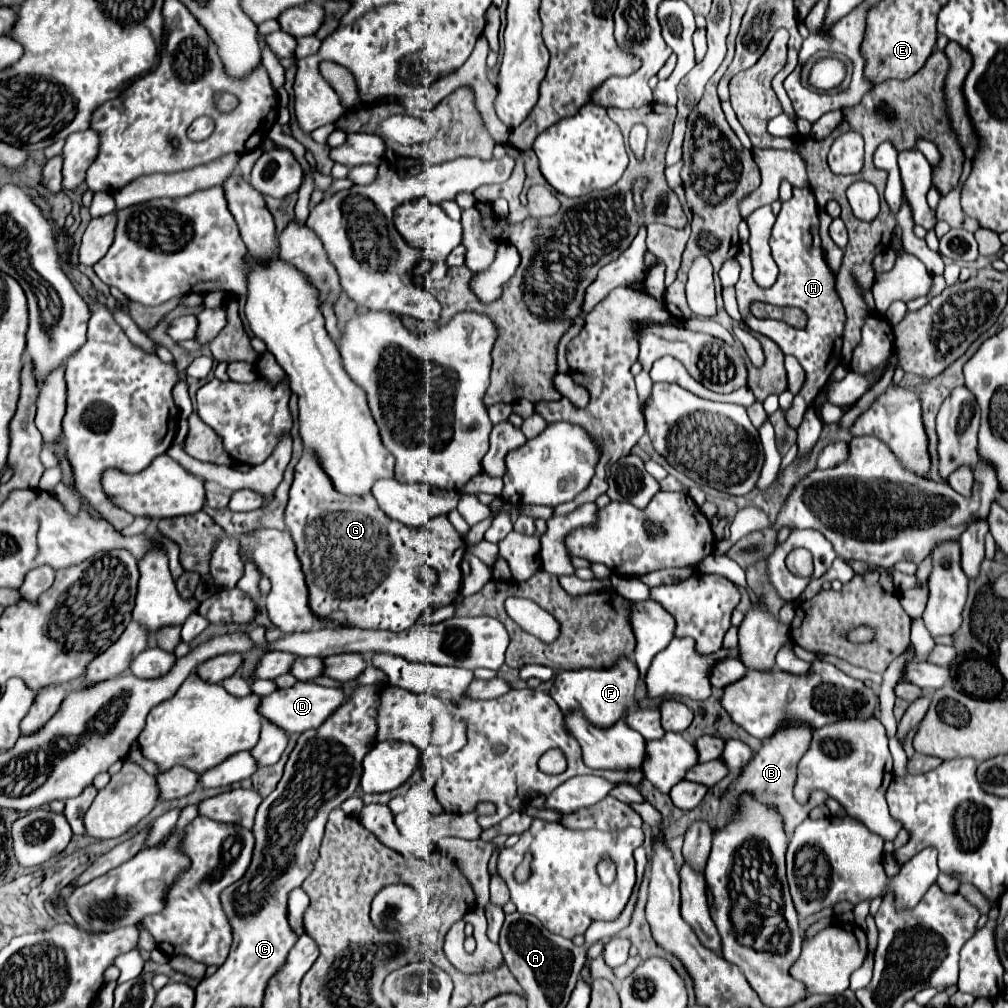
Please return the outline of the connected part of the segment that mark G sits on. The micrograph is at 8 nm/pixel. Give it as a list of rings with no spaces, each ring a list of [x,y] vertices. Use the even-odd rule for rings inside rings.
[[[303,452],[303,458],[295,466],[295,480],[291,484],[289,504],[285,510],[285,524],[297,546],[297,558],[301,562],[309,590],[309,608],[315,616],[325,618],[335,626],[401,632],[411,628],[425,610],[447,606],[459,594],[459,564],[463,560],[467,544],[463,544],[461,536],[447,516],[433,518],[427,526],[415,530],[409,526],[399,526],[399,522],[391,522],[391,518],[379,510],[371,494],[339,494],[331,486],[327,474],[323,474],[319,468],[319,462],[315,462],[315,458],[307,452]],[[425,564],[439,572],[439,582],[435,586],[425,586],[419,582],[419,570]]]

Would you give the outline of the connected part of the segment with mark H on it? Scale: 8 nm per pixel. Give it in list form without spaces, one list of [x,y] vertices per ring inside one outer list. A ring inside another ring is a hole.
[[[793,188],[793,196],[791,196],[791,200],[783,202],[781,212],[779,212],[775,226],[771,228],[771,236],[769,236],[771,254],[779,266],[779,278],[771,288],[759,288],[755,284],[755,280],[751,276],[749,248],[741,246],[739,254],[737,254],[737,260],[741,264],[741,276],[739,276],[739,282],[735,284],[735,288],[737,288],[737,302],[739,302],[739,312],[741,312],[743,322],[753,332],[761,332],[761,334],[769,336],[771,340],[775,340],[783,354],[795,356],[807,374],[801,392],[793,400],[793,406],[785,412],[785,422],[789,428],[799,428],[801,416],[807,410],[807,402],[815,400],[817,390],[821,390],[825,386],[831,372],[839,366],[839,364],[833,364],[833,360],[841,358],[841,344],[843,344],[845,310],[843,310],[841,298],[835,292],[835,278],[827,270],[827,264],[823,262],[817,220],[819,220],[817,204],[815,204],[811,190],[809,188]],[[813,220],[815,220],[815,224],[813,224]],[[753,300],[761,300],[761,302],[775,304],[775,306],[797,306],[807,314],[809,322],[805,328],[793,333],[793,328],[787,326],[785,322],[753,318],[749,312],[749,304]]]

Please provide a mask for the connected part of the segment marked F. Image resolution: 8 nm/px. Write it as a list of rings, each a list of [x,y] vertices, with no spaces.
[[[621,656],[611,668],[601,668],[601,670],[581,668],[571,672],[559,672],[551,686],[551,698],[559,704],[563,712],[581,708],[587,714],[589,722],[593,722],[595,726],[607,728],[607,726],[613,726],[631,708],[637,708],[637,700],[635,700],[637,680],[639,680],[637,664],[631,658]]]

